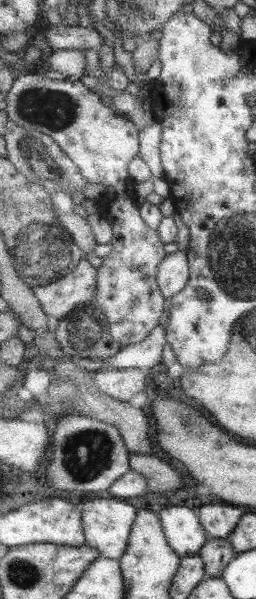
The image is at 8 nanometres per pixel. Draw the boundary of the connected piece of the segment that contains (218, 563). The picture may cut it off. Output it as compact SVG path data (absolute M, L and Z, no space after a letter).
M210 538L201 555L205 559L208 576L211 578L223 578L226 569L235 560L238 553L234 549L230 538Z

